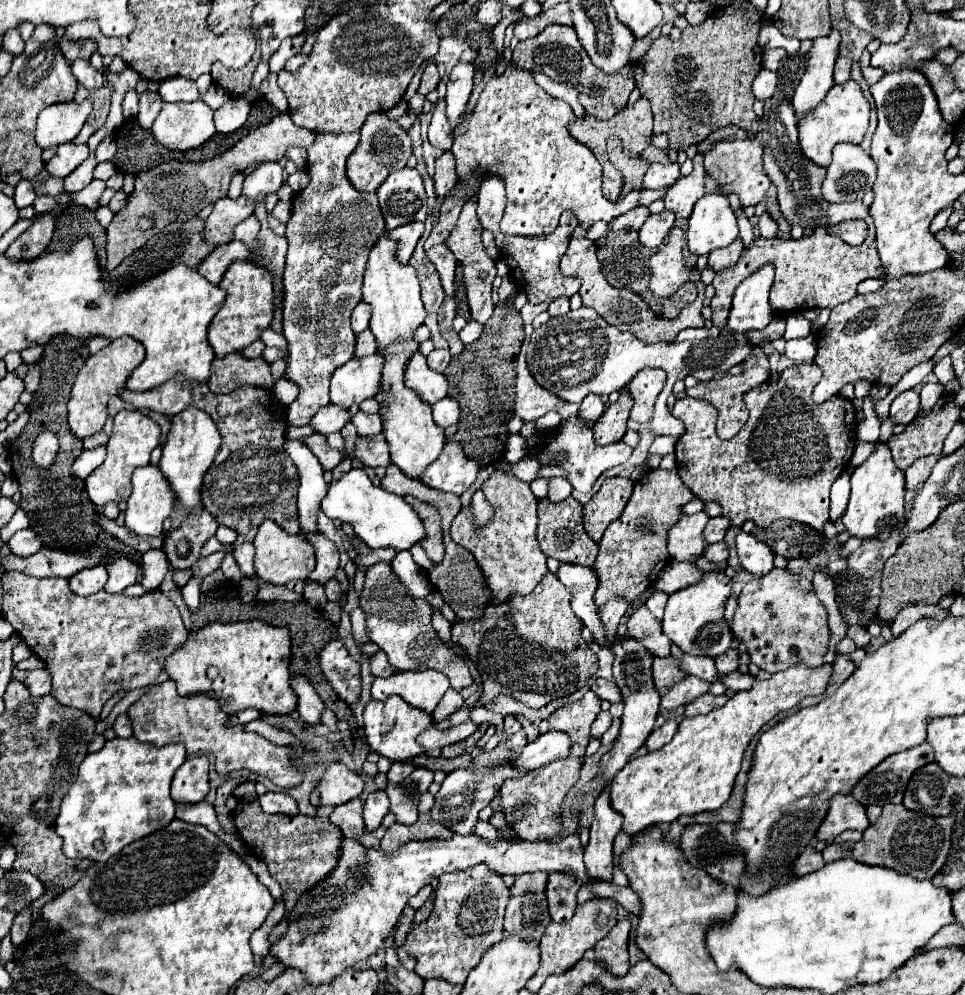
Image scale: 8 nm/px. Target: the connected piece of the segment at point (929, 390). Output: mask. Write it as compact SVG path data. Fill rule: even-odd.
M931 382L925 384L923 390L921 390L921 406L919 406L917 416L927 416L941 396L943 396L943 386L941 384L931 384Z

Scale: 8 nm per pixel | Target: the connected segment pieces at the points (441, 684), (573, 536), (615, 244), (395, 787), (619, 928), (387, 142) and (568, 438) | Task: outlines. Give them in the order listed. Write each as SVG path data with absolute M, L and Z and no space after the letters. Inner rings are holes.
M427 668L419 672L395 672L395 676L389 678L375 678L371 696L375 700L385 700L387 696L397 694L411 706L433 714L447 690L449 678L443 672Z
M571 496L557 504L549 502L547 498L539 500L537 516L539 516L537 540L539 540L539 546L545 552L545 556L555 558L559 562L567 562L567 564L579 564L579 566L591 566L595 562L599 546L583 530L583 522L581 522L583 506L577 500L573 500Z
M619 230L619 232L607 232L607 236L599 242L597 246L597 258L601 262L601 272L607 278L607 282L615 288L627 288L635 294L639 294L647 306L663 316L663 318L675 318L679 312L675 308L667 308L667 302L659 302L657 296L653 296L649 292L649 266L647 266L647 258L649 258L649 248L645 248L639 240L637 240L637 232L635 230Z
M415 768L407 780L401 784L387 784L385 794L391 802L389 812L395 814L399 824L413 824L417 820L417 800L427 792L433 782L433 772L425 768Z
M619 920L615 928L595 944L595 956L599 962L605 962L605 970L613 976L621 978L629 970L629 954L627 954L627 940L629 940L631 924L629 920Z
M383 112L369 114L361 128L361 140L357 144L357 150L347 160L347 178L361 192L375 192L391 172L405 168L411 154L413 142L395 120L389 120Z
M571 416L571 420L563 422L561 428L557 430L549 430L549 432L543 432L541 434L541 440L537 444L537 454L535 456L543 456L547 466L557 466L557 468L563 468L567 472L567 480L571 482L571 486L579 492L591 492L595 480L609 468L617 466L617 464L623 464L631 454L631 446L623 444L621 440L619 442L613 442L609 446L597 446L595 440L593 440L593 430L591 426L581 420L579 416Z

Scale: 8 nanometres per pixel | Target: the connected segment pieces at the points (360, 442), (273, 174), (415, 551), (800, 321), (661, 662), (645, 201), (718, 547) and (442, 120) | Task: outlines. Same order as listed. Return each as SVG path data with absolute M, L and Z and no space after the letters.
M385 432L377 434L377 436L357 436L355 440L355 452L353 458L357 458L359 462L363 462L365 466L389 466L391 458L389 458L389 448L385 442Z
M265 162L257 166L251 174L245 176L243 182L243 196L249 202L259 204L259 200L267 194L273 194L281 188L283 184L283 168L277 162Z
M415 544L409 552L411 552L411 556L413 556L415 564L419 564L423 570L429 570L429 568L433 566L433 562L425 556L425 552L423 552L423 548L421 548L421 546L417 546L417 544Z
M787 318L787 330L785 330L785 334L783 334L785 340L805 338L805 336L809 336L809 334L813 334L809 320L805 320L805 318Z
M657 658L653 660L653 684L657 688L657 694L665 696L665 692L679 682L685 676L685 672L677 666L673 658Z
M663 188L663 190L643 190L643 194L641 194L641 198L639 198L639 204L643 204L643 206L649 206L653 200L659 200L659 198L663 198L665 194L667 194L667 190L669 188Z
M717 542L717 544L711 544L707 546L705 554L703 554L709 562L725 562L729 552L727 552L727 544L725 542Z
M437 100L435 110L433 110L433 118L431 118L431 126L429 126L429 142L433 146L437 146L439 150L451 150L451 128L449 128L449 120L445 114L445 100Z

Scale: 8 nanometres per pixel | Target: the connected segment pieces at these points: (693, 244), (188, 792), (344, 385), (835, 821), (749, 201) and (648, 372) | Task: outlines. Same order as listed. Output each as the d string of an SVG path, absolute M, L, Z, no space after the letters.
M705 194L697 200L687 230L687 246L693 254L709 254L715 248L729 246L737 234L737 220L727 196Z
M187 758L185 764L173 776L171 798L175 802L187 802L187 804L201 802L209 792L207 770L209 770L207 758Z
M373 354L353 358L331 376L331 404L341 408L359 406L363 400L375 398L381 388L383 356Z
M837 794L829 802L829 812L821 828L817 830L817 840L831 842L843 830L865 830L869 826L865 806L861 806L853 796Z
M757 138L719 142L713 150L705 154L705 170L717 180L717 184L723 188L725 194L729 192L737 194L741 200L741 206L755 206L765 198L771 186L771 180L763 170L761 154L763 154L763 148Z
M645 368L627 384L627 390L635 402L629 416L633 422L639 424L649 422L655 398L663 390L663 386L665 386L665 372L659 368Z

